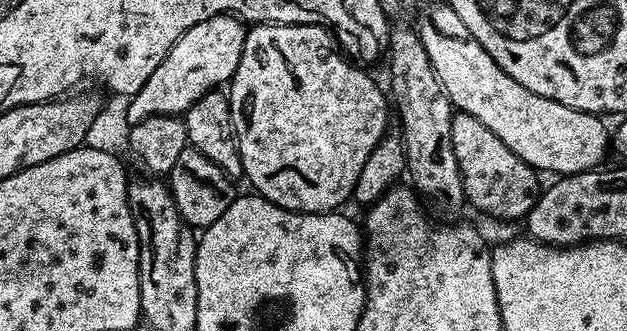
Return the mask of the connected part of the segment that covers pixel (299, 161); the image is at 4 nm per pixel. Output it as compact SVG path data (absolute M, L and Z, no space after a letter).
M255 24L246 31L243 42L243 54L239 58L239 66L233 79L227 85L227 95L233 119L233 134L237 138L237 153L241 156L241 171L244 179L253 183L252 191L258 196L275 202L280 208L292 212L332 212L342 207L341 203L353 195L353 187L359 178L359 170L363 170L363 162L375 150L375 146L386 135L385 123L391 120L391 104L386 93L368 76L364 67L356 63L348 64L346 57L333 45L334 33L320 24Z

